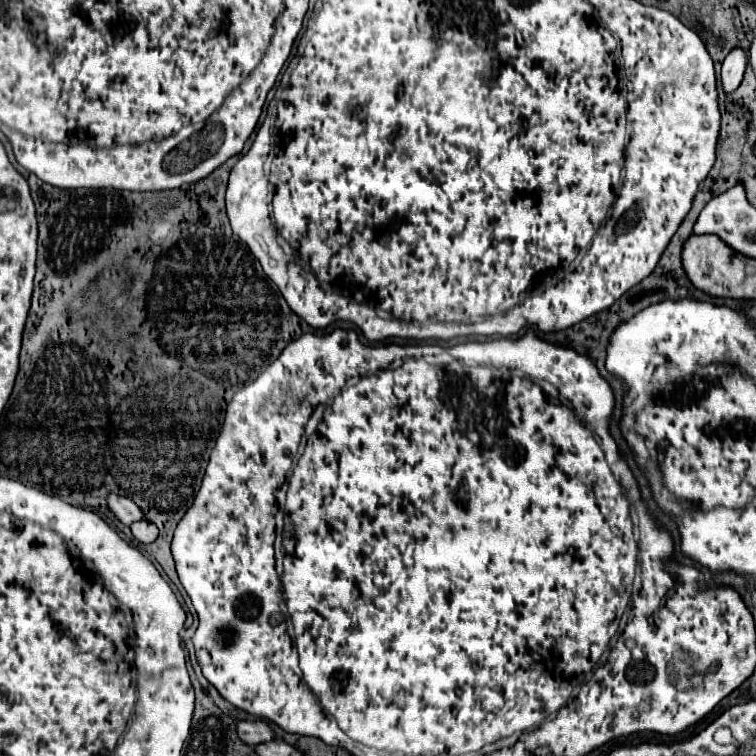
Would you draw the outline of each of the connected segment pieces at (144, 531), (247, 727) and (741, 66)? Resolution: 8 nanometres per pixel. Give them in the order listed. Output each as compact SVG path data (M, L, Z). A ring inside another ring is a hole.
M137 520L135 524L131 524L131 532L143 544L151 544L157 538L157 526L147 520Z
M241 720L241 722L237 722L237 736L245 744L251 744L251 746L273 740L273 732L267 726L267 722L263 722L263 720Z
M735 48L723 62L723 70L721 70L721 86L725 90L725 94L735 92L735 88L741 84L743 80L743 72L745 72L745 64L747 64L747 56L741 48Z

